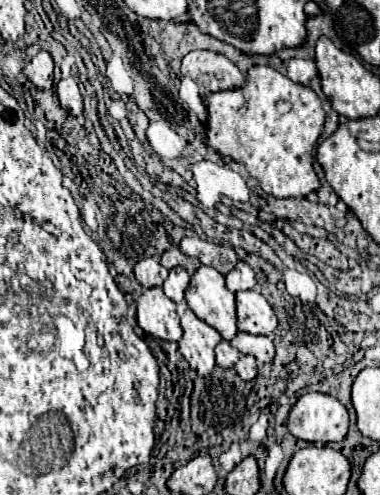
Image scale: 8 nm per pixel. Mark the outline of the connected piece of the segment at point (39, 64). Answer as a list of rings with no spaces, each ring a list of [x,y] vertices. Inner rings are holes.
[[[39,51],[23,71],[39,89],[53,87],[53,57],[47,51]]]

